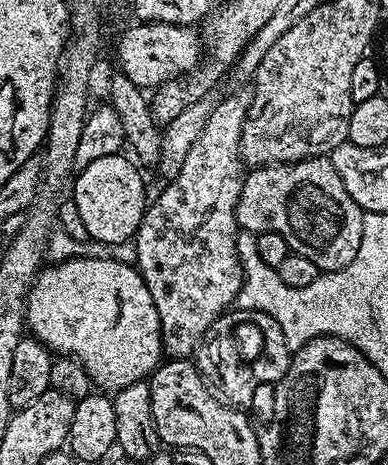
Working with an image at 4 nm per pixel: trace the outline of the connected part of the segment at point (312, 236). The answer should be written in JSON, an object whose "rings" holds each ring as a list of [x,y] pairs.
{"rings":[[[316,157],[296,163],[277,163],[273,167],[256,167],[250,174],[244,178],[235,214],[242,230],[252,233],[281,233],[292,252],[301,257],[309,257],[309,261],[313,261],[320,272],[345,269],[345,265],[357,257],[365,212],[357,205],[357,201],[353,201],[353,197],[349,197],[345,185],[341,185],[341,177],[337,177],[337,169],[333,169],[330,158]]]}

